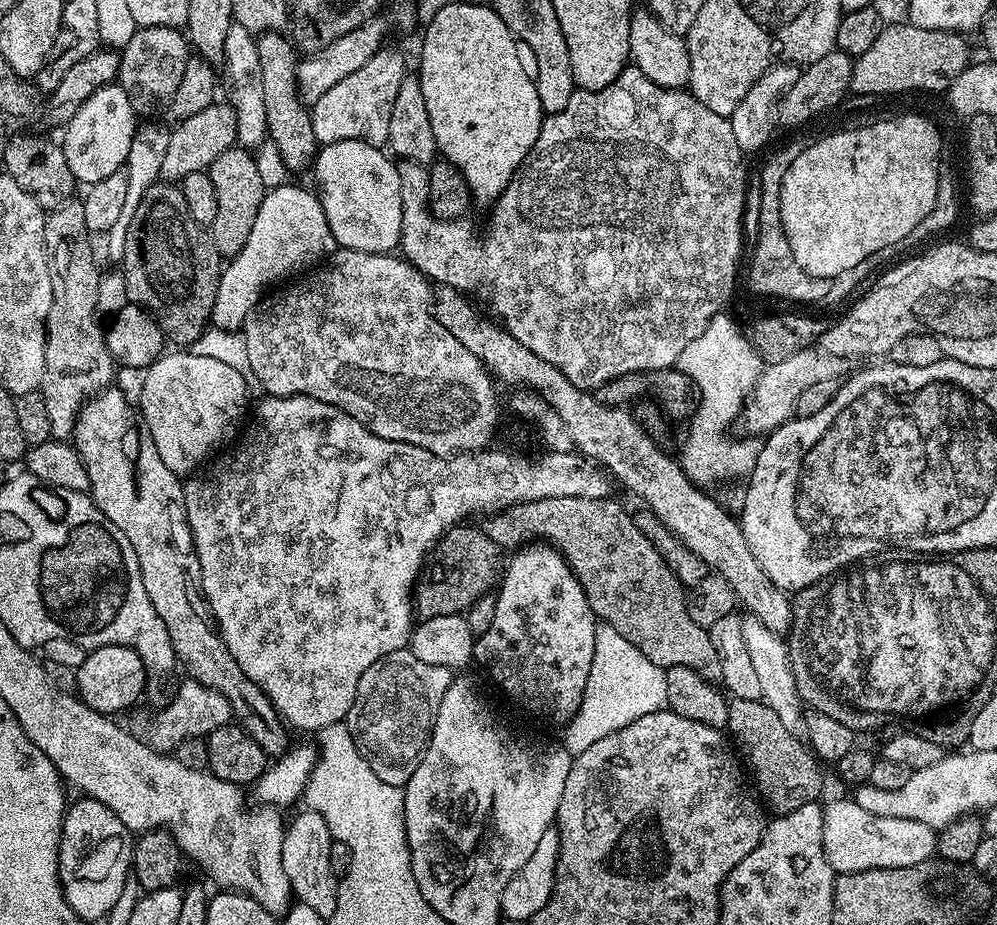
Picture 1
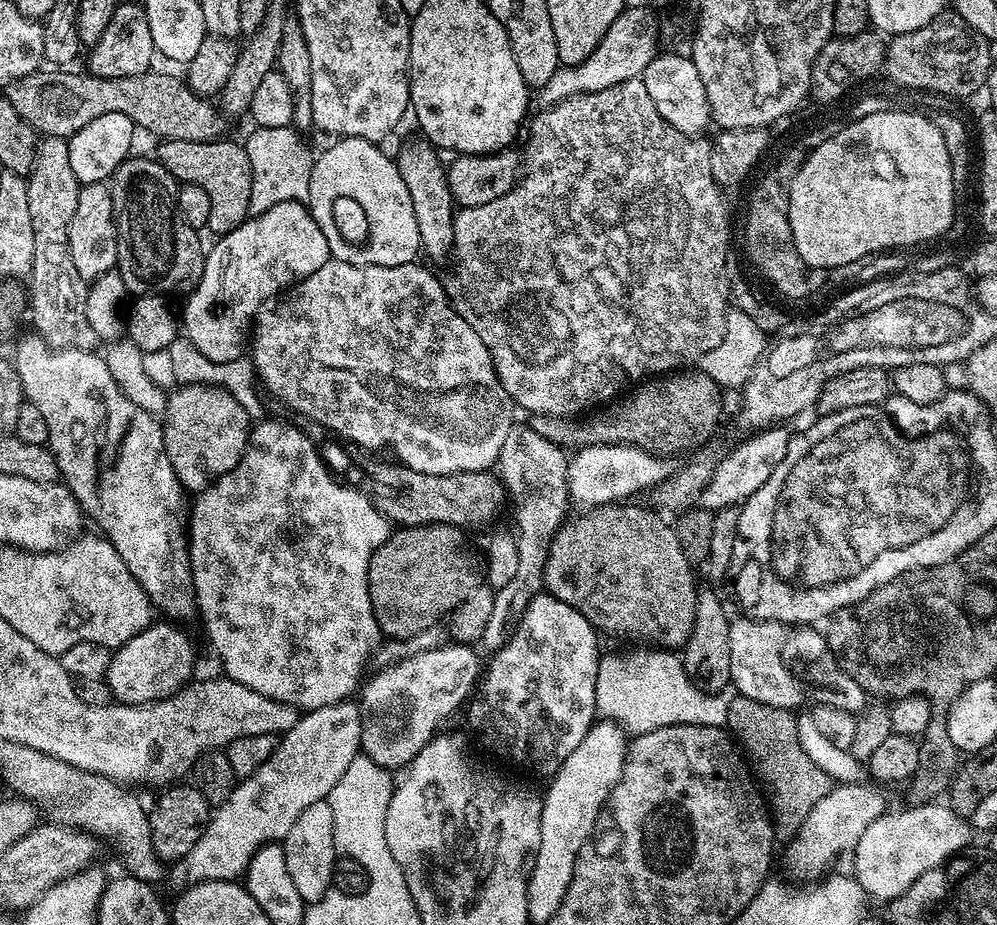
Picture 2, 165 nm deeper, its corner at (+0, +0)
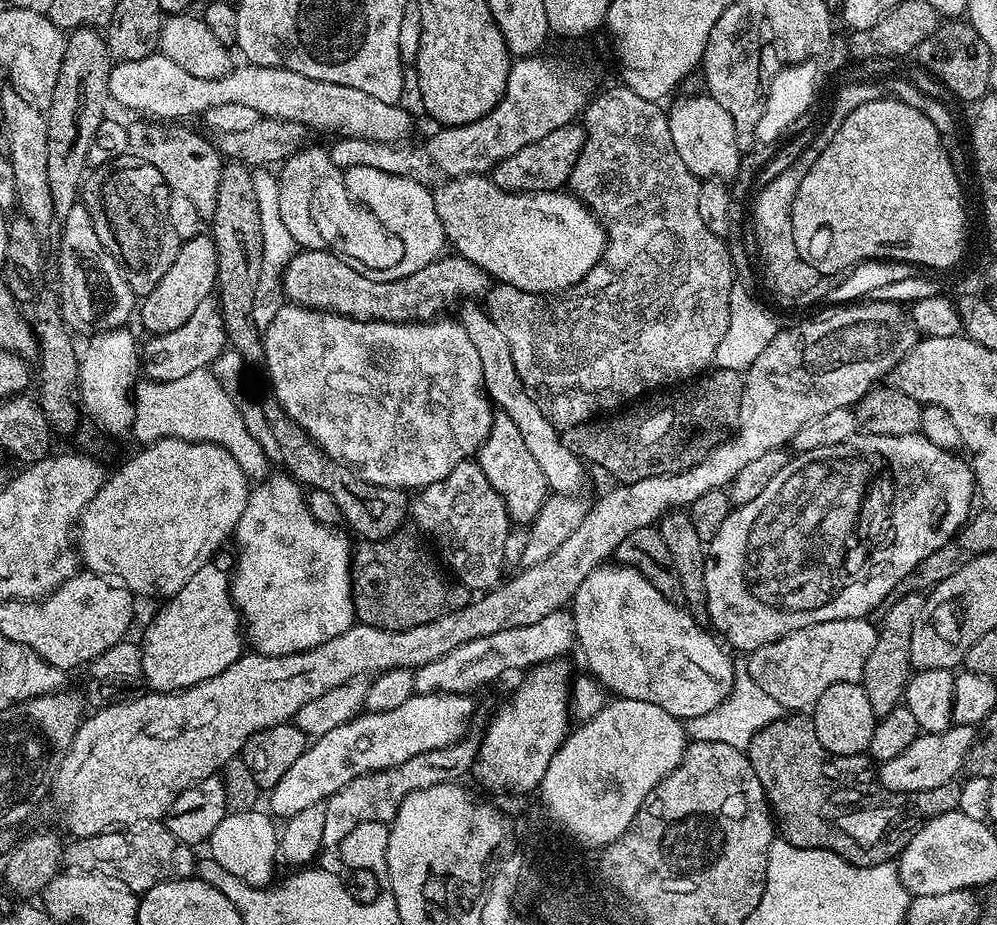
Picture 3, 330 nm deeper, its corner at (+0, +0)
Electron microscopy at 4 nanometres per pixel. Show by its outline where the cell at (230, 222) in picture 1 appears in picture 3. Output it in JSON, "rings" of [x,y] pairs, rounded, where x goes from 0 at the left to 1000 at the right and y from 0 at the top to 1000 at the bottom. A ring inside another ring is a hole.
{"rings":[[[136,128],[133,130],[136,131],[127,135],[128,164],[137,169],[142,175],[154,179],[154,184],[158,184],[158,188],[162,188],[164,200],[169,203],[170,209],[183,210],[198,225],[199,231],[206,240],[212,239],[219,218],[219,197],[226,178],[220,159],[214,152],[212,156],[207,148],[200,147],[193,138],[181,138],[185,136],[177,132],[157,132],[152,128]]]}

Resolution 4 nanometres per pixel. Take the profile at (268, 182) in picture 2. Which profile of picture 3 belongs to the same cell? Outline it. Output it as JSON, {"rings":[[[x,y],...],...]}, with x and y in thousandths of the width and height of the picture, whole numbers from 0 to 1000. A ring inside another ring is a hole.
{"rings":[[[267,182],[258,183],[253,189],[263,248],[263,291],[262,299],[259,301],[258,312],[255,314],[254,343],[255,348],[263,357],[275,346],[276,341],[287,326],[284,307],[285,292],[299,270],[298,262],[291,253],[291,249],[288,248],[287,240],[283,238],[282,227],[280,226],[280,194],[270,186],[272,185]]]}

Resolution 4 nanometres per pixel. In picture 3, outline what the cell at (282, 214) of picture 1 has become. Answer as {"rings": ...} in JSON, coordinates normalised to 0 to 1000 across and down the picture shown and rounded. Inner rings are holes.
{"rings":[[[213,322],[203,326],[200,329],[199,335],[195,335],[195,344],[191,344],[191,348],[186,348],[184,352],[179,352],[179,357],[171,357],[171,361],[152,363],[149,369],[149,372],[146,374],[144,372],[142,376],[142,402],[147,410],[157,413],[182,411],[185,405],[191,404],[191,400],[213,396],[216,389],[227,379],[225,349],[223,348],[220,328]]]}

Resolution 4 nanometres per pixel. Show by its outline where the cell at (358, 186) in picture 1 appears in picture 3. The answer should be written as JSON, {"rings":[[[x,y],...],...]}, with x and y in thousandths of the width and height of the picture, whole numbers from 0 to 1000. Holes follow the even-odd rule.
{"rings":[[[389,187],[381,190],[381,195],[385,195],[385,199],[381,199],[381,212],[385,212],[385,221],[381,221],[381,225],[389,229],[389,234],[381,229],[381,238],[385,238],[385,242],[389,242],[393,251],[401,251],[401,255],[405,255],[405,264],[409,264],[409,272],[401,290],[393,290],[393,294],[372,294],[369,298],[376,303],[398,303],[407,296],[415,296],[415,292],[423,292],[446,271],[445,245],[439,236],[439,227],[435,223],[430,200],[418,195],[414,199],[409,199],[411,194],[410,190],[402,190],[397,195],[397,199],[393,199],[393,195],[389,195]],[[393,203],[397,203],[397,208],[393,208]]]}

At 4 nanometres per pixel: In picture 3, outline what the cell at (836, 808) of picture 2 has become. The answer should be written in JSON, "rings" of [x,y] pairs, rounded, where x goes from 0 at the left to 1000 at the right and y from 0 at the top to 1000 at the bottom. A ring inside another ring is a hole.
{"rings":[[[956,782],[955,786],[949,790],[949,798],[945,800],[947,813],[935,813],[935,791],[927,791],[901,819],[893,819],[882,827],[881,844],[885,851],[897,856],[915,856],[925,854],[937,854],[937,850],[956,846],[960,842],[959,838],[969,830],[969,823],[976,802],[980,798],[981,791],[974,783]]]}

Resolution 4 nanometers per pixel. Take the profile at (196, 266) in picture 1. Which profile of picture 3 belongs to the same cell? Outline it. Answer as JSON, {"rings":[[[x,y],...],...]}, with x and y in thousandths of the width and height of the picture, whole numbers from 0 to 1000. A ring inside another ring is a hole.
{"rings":[[[131,166],[91,183],[82,199],[82,218],[90,227],[102,266],[120,284],[132,315],[140,322],[158,309],[162,296],[179,279],[183,261],[175,253],[175,244],[171,244],[170,211],[162,188]]]}

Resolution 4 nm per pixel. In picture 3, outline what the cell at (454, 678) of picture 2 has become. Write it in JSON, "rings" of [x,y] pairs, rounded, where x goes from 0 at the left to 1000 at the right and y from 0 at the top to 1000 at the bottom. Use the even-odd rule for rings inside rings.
{"rings":[[[563,659],[548,664],[544,672],[532,677],[520,677],[512,681],[499,681],[499,685],[487,685],[485,690],[475,690],[461,701],[451,703],[443,711],[416,723],[417,748],[463,748],[471,750],[475,744],[481,744],[509,726],[521,728],[536,718],[545,718],[548,714],[560,714],[569,710],[573,701],[579,699],[578,678],[573,661]]]}

